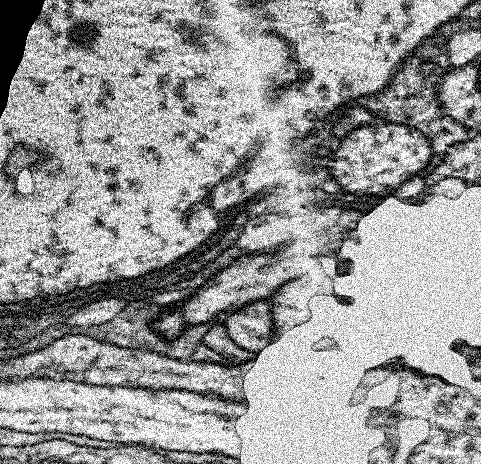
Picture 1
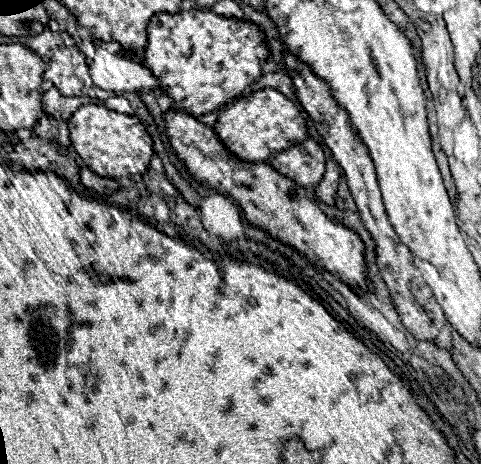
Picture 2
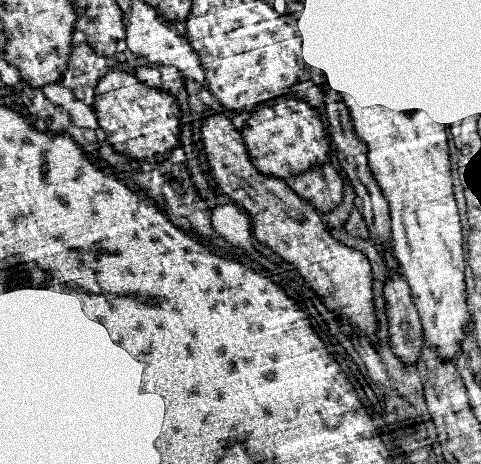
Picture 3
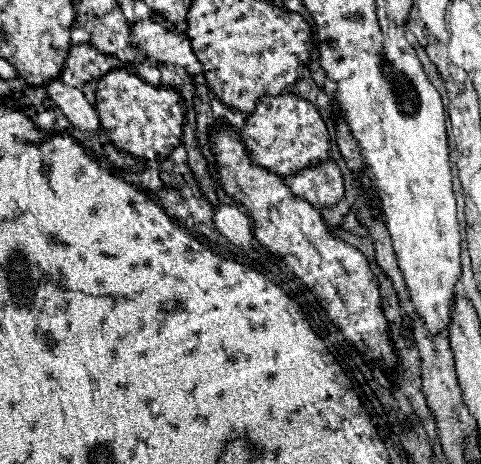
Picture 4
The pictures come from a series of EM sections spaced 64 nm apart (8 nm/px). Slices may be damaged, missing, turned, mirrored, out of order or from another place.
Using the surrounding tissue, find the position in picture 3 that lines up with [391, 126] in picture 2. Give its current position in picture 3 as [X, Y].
[412, 165]

